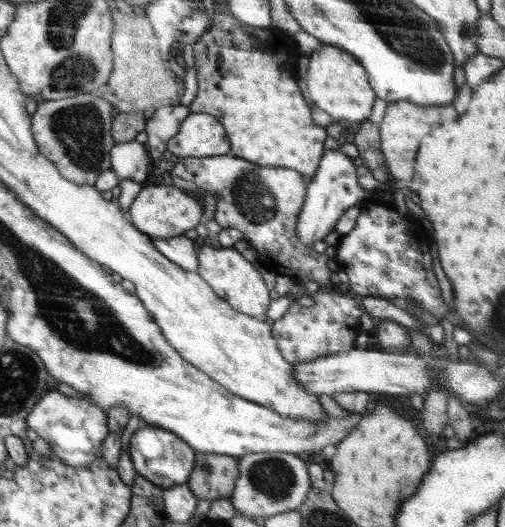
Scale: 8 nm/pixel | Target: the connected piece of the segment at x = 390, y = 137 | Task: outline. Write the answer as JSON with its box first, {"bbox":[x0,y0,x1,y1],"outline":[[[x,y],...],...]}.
{"bbox":[379,100,457,180],"outline":[[[407,100],[388,103],[385,116],[379,124],[380,146],[383,148],[388,173],[393,180],[411,180],[411,176],[415,176],[416,156],[425,134],[431,130],[433,124],[445,120],[457,120],[457,112],[452,104],[421,106]]]}

